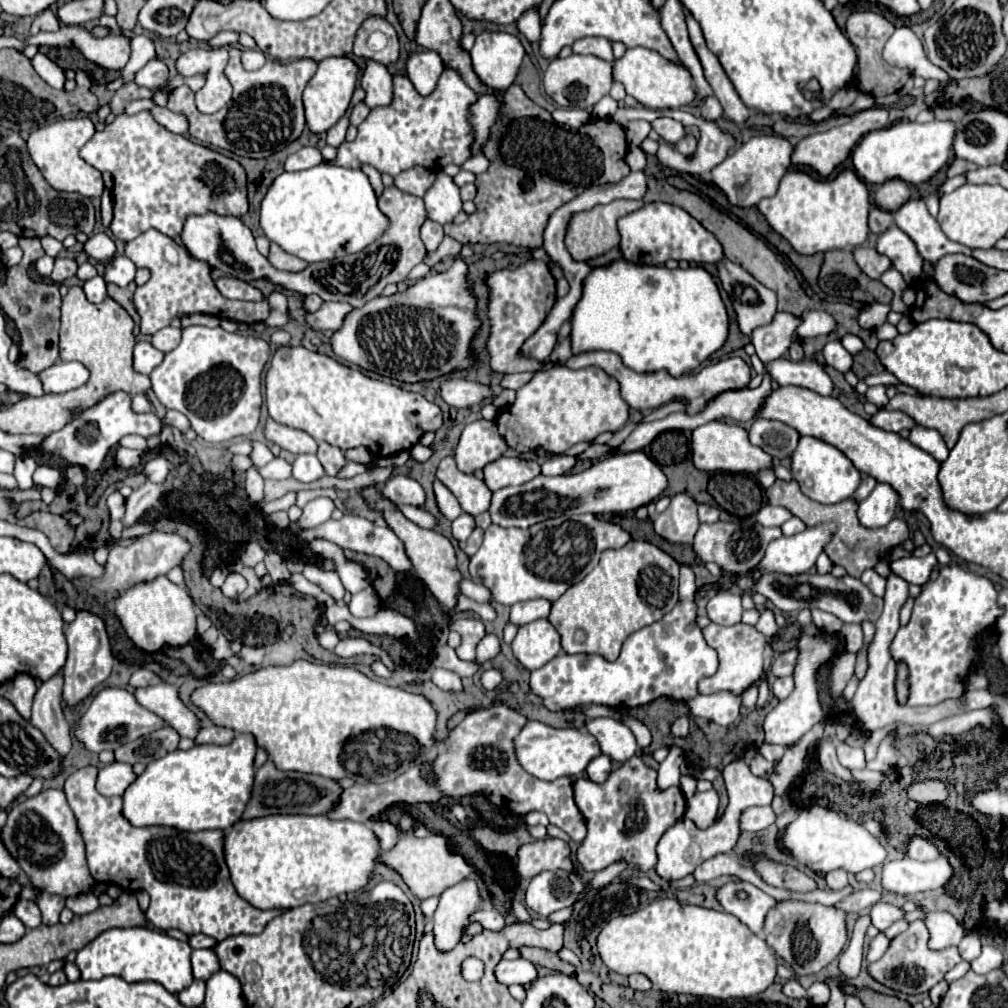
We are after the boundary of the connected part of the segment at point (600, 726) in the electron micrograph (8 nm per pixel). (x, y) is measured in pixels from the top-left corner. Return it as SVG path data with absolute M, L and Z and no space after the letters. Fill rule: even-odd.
M594 718L586 720L584 728L598 740L602 752L612 760L624 762L636 754L638 744L630 728L614 718Z

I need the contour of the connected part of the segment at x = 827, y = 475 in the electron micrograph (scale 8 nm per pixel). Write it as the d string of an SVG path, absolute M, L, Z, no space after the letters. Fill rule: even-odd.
M800 436L798 446L790 456L790 462L792 476L800 484L800 490L820 504L836 504L846 498L852 498L854 490L860 484L860 472L854 468L854 464L838 448L812 436Z

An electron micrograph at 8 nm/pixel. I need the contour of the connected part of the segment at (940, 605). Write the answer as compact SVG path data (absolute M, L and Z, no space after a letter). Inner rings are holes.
M958 564L944 566L936 580L924 584L920 596L914 600L910 622L896 632L890 644L890 656L896 662L904 662L910 670L910 678L912 678L910 706L936 706L944 700L954 700L964 696L966 678L974 668L974 660L976 660L976 636L986 628L994 626L1002 614L1004 608L998 604L998 592L994 584L986 576L966 572Z

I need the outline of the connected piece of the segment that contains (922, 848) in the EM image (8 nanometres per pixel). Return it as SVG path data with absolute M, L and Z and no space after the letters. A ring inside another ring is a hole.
M914 836L908 842L908 852L906 854L914 860L934 860L938 856L938 848L930 840L926 840L922 836Z

